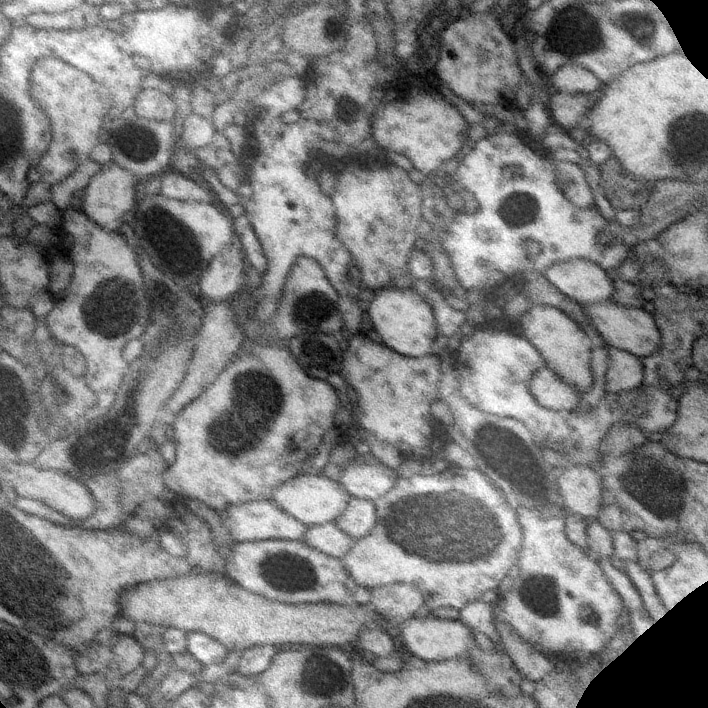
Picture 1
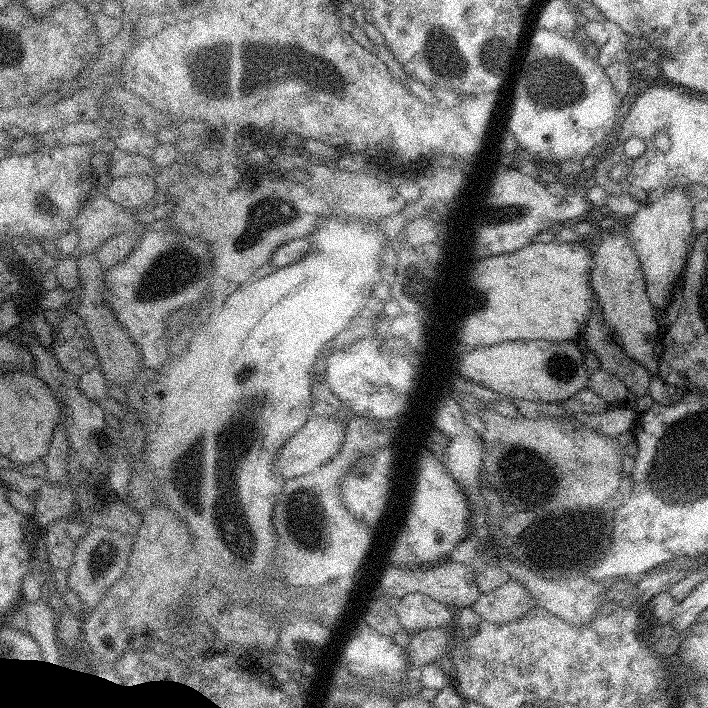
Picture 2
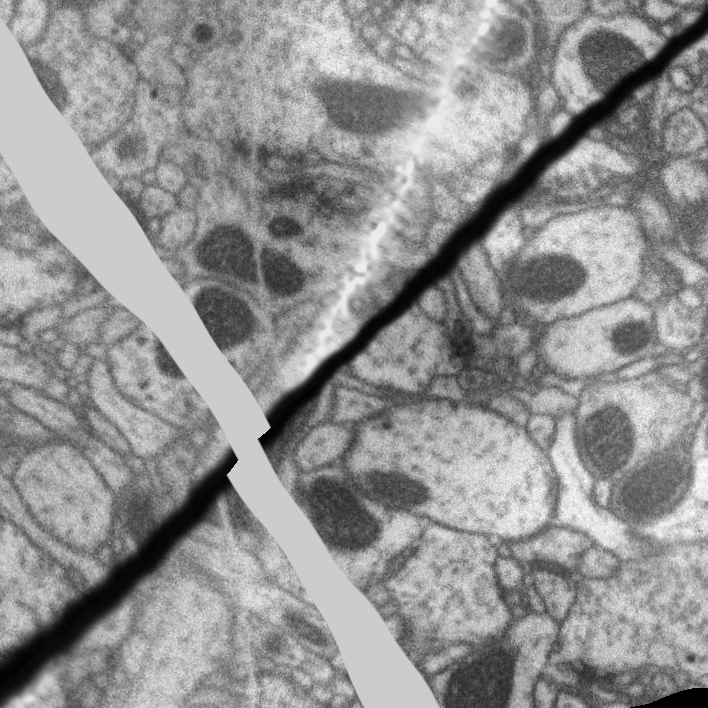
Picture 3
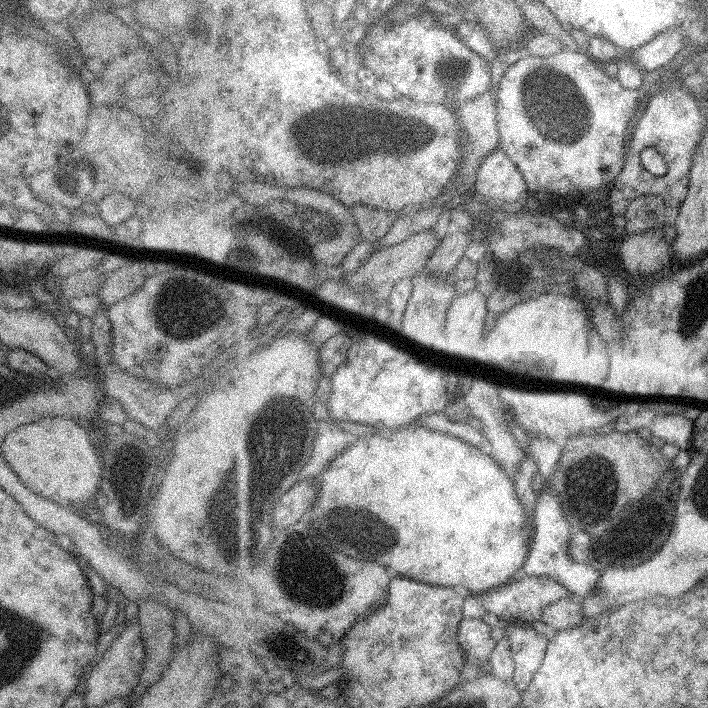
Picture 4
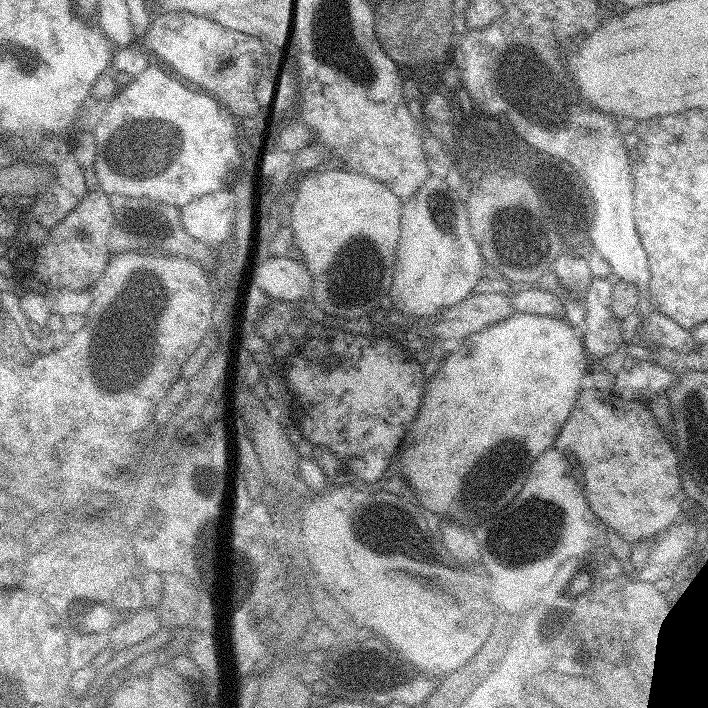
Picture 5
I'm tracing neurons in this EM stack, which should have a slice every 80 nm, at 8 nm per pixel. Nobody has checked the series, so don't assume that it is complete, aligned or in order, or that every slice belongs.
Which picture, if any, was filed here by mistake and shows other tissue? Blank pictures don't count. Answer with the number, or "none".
1

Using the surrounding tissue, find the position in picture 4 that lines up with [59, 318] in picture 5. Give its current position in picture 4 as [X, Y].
[365, 65]

